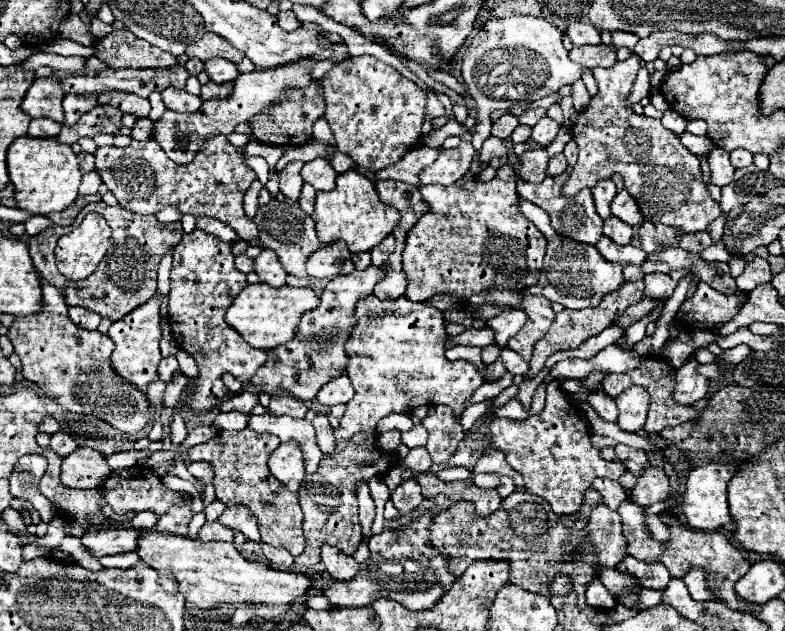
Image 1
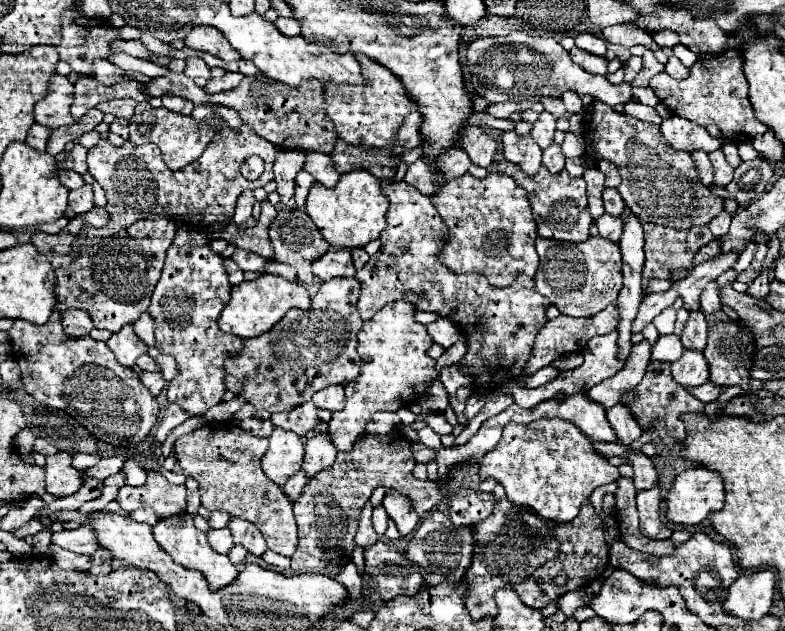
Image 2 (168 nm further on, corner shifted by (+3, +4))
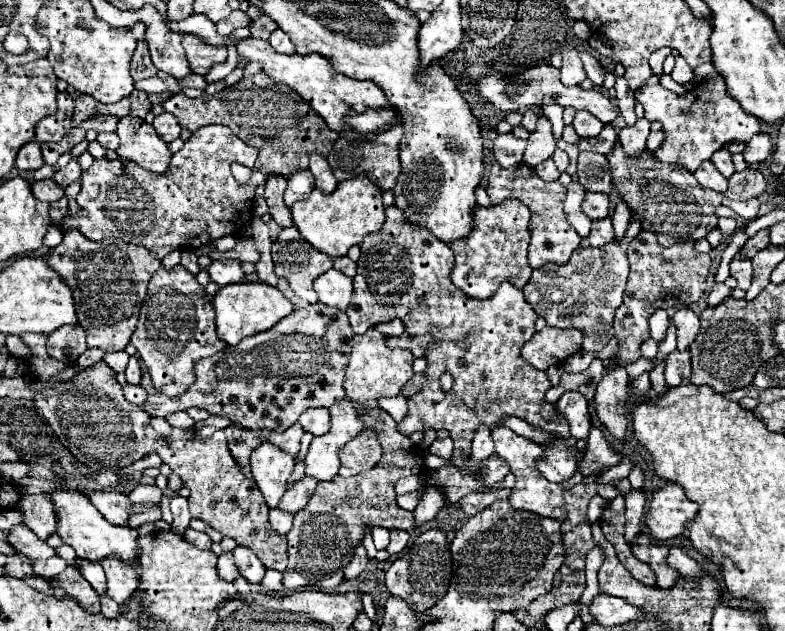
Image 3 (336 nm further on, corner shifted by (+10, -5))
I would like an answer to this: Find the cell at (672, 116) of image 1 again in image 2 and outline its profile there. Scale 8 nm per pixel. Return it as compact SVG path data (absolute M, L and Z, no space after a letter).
M676 114L668 116L662 124L662 136L666 138L666 142L674 148L674 150L686 150L686 152L694 152L694 150L704 150L704 152L712 152L716 148L722 146L722 142L718 138L712 138L706 128L680 118Z

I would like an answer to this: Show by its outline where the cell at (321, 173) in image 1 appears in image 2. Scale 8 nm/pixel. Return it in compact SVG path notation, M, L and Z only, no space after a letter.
M312 152L312 154L306 156L304 170L310 172L316 178L316 182L324 184L326 188L336 186L338 184L338 178L340 178L340 174L334 168L332 158L326 156L326 154L318 154L318 152Z

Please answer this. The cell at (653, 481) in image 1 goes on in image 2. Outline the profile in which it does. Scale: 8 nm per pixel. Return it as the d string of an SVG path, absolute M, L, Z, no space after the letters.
M660 488L642 490L636 496L638 502L638 516L640 516L640 532L646 538L666 540L670 538L672 530L666 530L660 520Z

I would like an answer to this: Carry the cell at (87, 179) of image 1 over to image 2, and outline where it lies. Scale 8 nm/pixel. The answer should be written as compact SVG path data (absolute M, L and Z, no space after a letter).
M60 170L58 178L60 178L60 184L66 186L68 190L76 190L76 188L82 188L82 186L84 186L82 176L76 174L74 170Z

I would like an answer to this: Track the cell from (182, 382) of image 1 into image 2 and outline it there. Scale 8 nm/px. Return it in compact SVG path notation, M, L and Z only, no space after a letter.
M140 372L140 382L150 390L152 396L158 396L166 384L160 372Z

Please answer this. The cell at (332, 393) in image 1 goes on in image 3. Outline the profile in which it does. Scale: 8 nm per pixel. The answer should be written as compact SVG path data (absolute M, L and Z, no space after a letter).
M315 407L315 409L307 409L301 417L299 423L305 431L313 433L313 435L323 435L325 431L329 431L331 427L331 413L325 407Z

